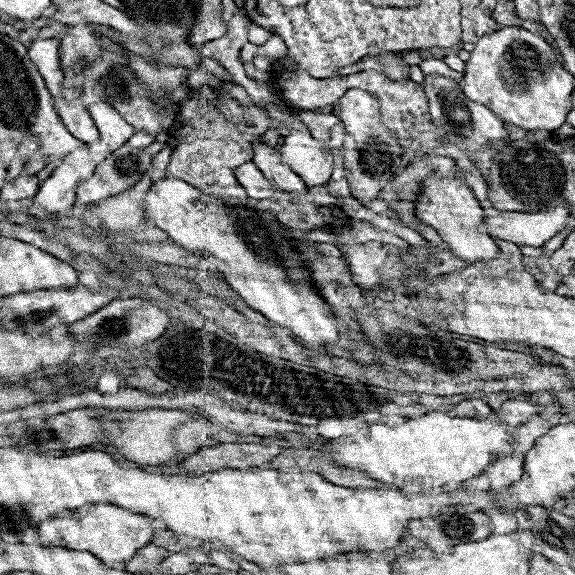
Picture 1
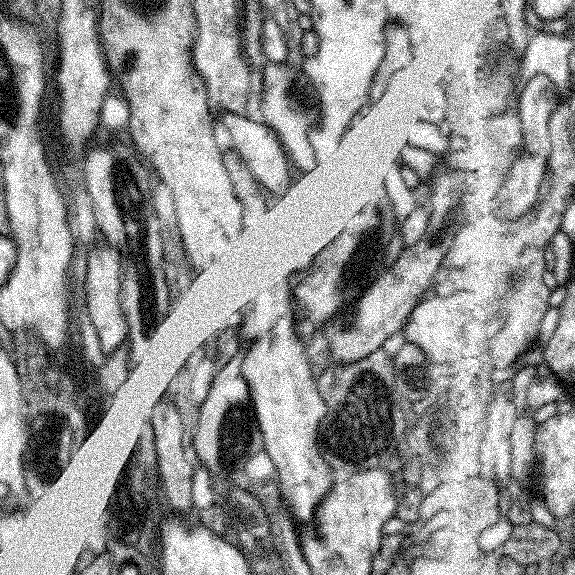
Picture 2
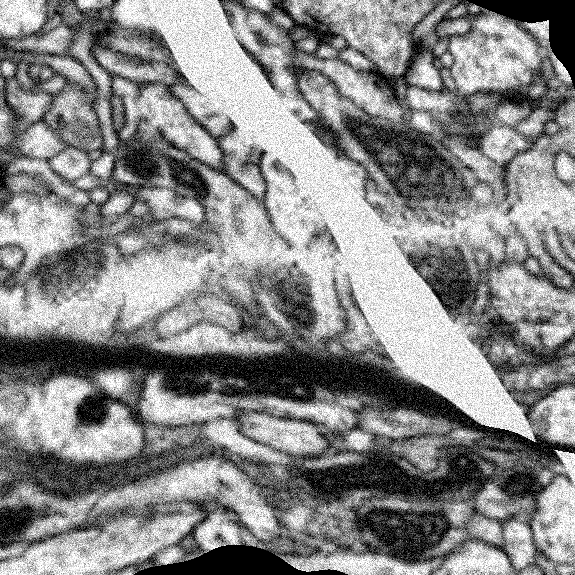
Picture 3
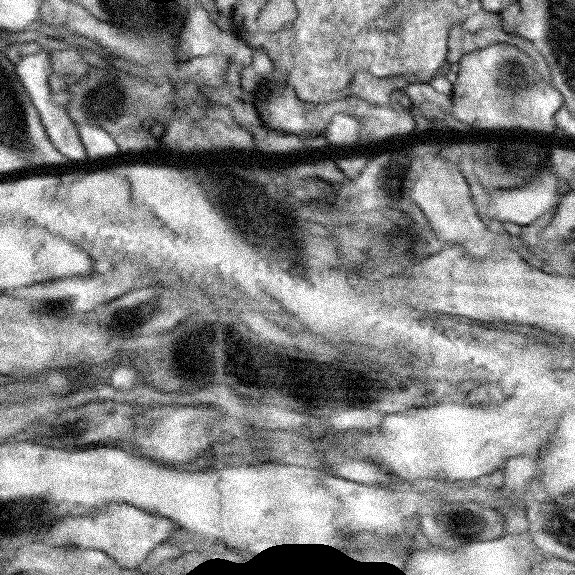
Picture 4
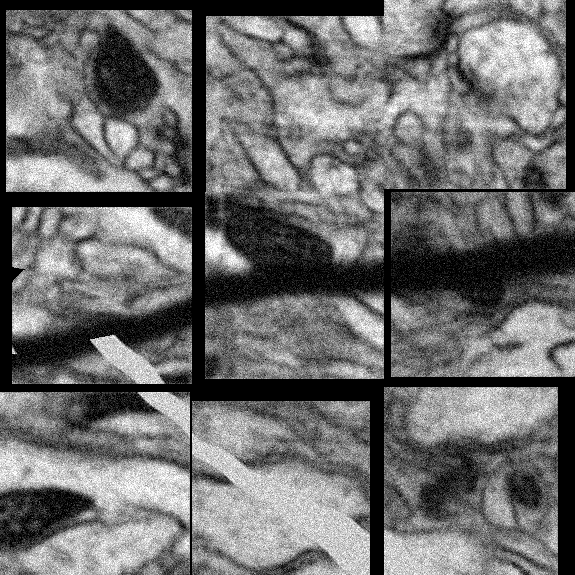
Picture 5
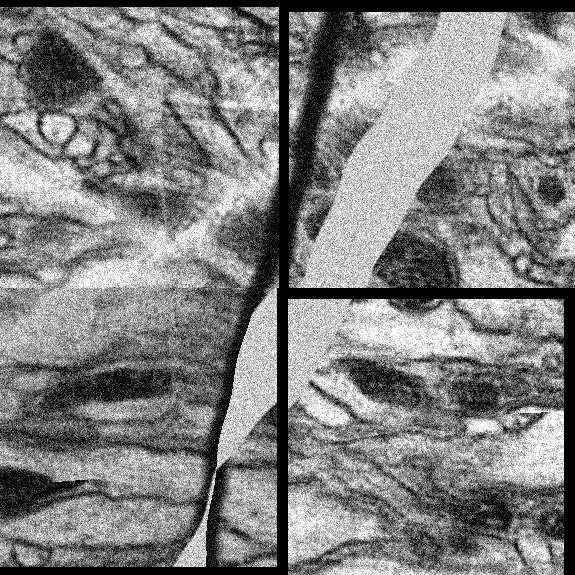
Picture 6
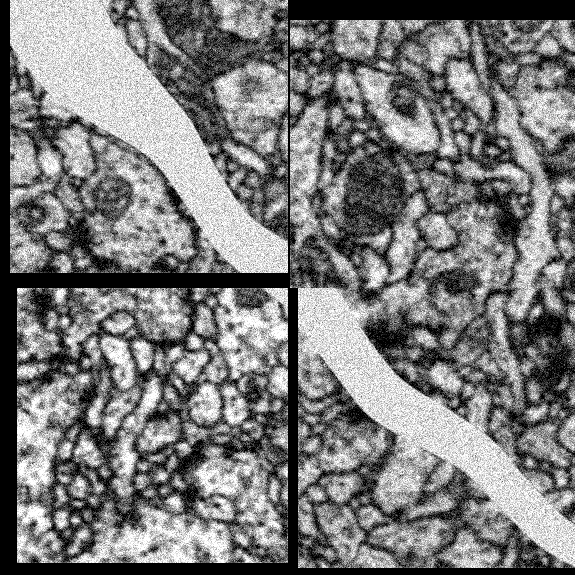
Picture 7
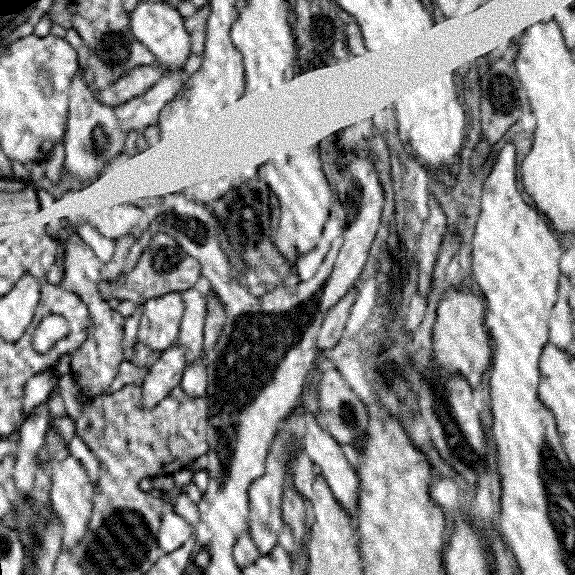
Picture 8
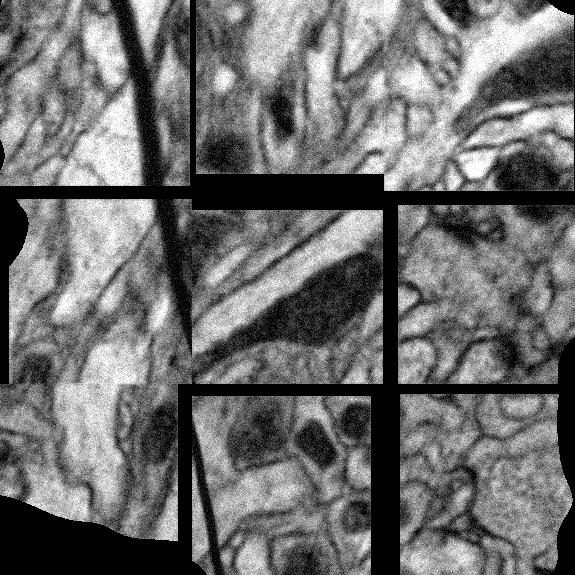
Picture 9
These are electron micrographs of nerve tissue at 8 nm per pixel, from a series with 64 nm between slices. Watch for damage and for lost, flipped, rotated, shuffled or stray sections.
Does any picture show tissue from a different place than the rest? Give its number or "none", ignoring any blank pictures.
7

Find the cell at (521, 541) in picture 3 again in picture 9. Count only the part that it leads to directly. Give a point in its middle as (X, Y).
(23, 419)

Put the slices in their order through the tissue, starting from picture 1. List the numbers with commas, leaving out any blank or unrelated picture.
1, 4, 9, 8, 5, 6, 2, 3

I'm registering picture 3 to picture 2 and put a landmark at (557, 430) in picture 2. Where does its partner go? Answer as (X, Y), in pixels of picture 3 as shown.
(469, 71)

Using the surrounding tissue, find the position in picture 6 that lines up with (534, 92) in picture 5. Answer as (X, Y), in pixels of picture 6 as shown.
(548, 119)

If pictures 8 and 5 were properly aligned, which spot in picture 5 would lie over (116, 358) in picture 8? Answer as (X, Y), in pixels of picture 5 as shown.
(306, 126)

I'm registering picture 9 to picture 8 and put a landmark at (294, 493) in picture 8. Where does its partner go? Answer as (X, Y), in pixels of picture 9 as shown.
(351, 119)

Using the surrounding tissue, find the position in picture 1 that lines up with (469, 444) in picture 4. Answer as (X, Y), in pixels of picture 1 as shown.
(456, 450)

